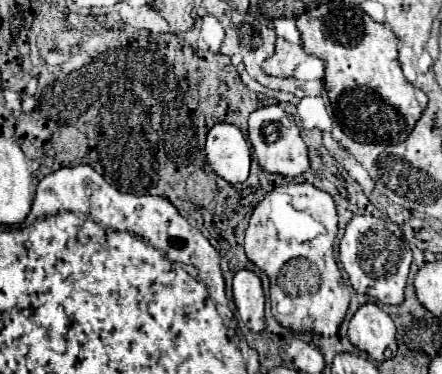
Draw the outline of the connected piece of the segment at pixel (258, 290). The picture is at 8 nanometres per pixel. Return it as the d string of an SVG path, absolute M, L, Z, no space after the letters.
M240 270L234 276L234 304L240 320L252 330L264 330L264 290L258 274L250 270Z

